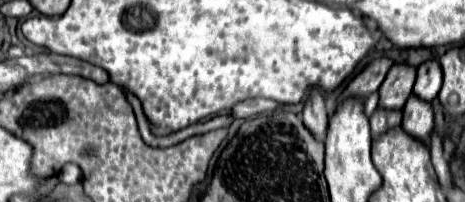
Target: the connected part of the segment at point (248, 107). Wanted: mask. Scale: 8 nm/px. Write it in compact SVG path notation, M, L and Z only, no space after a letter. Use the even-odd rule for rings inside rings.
M247 98L247 100L239 102L239 104L235 104L235 108L231 108L229 114L231 114L233 118L243 118L243 120L247 120L247 118L259 116L259 114L263 114L263 112L275 112L277 108L279 108L279 104L273 102L273 100Z

